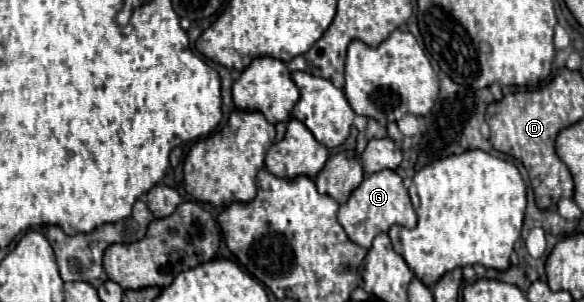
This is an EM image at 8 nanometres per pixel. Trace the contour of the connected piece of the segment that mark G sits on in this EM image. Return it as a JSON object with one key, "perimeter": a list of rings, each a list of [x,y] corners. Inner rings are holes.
{"perimeter":[[[380,170],[376,174],[368,174],[364,182],[350,194],[348,202],[344,202],[338,210],[338,222],[346,230],[352,242],[370,248],[372,240],[380,232],[388,232],[392,224],[400,224],[406,228],[416,226],[416,212],[412,208],[408,190],[402,184],[402,178],[396,170]]]}

